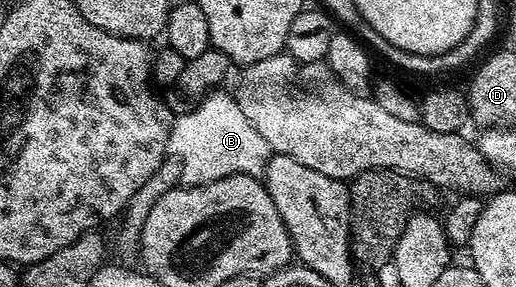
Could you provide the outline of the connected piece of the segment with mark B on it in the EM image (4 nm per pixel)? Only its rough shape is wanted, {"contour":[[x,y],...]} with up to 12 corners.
{"contour":[[223,91],[170,126],[183,186],[261,178],[272,151]]}

